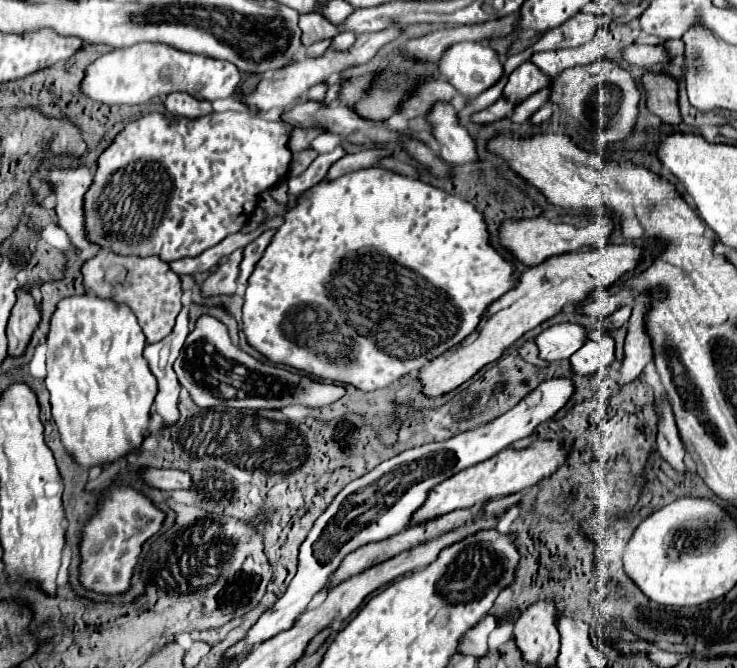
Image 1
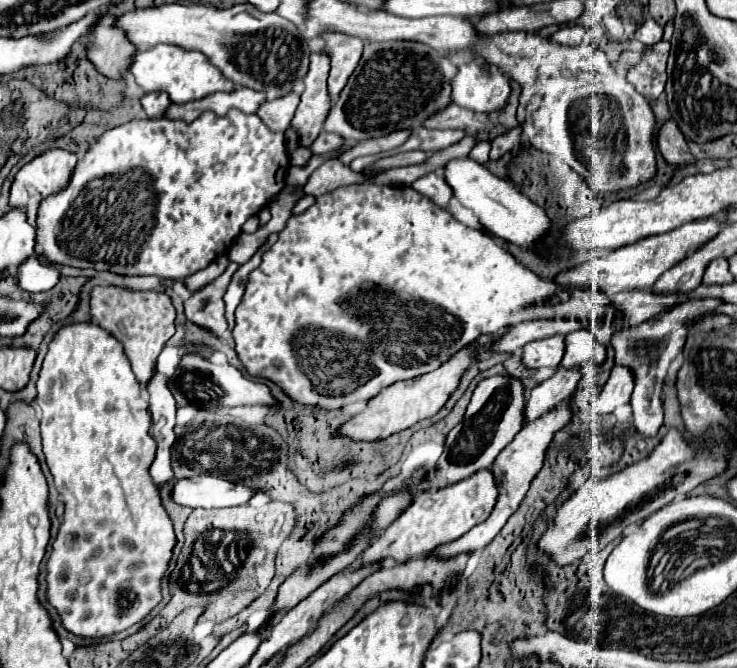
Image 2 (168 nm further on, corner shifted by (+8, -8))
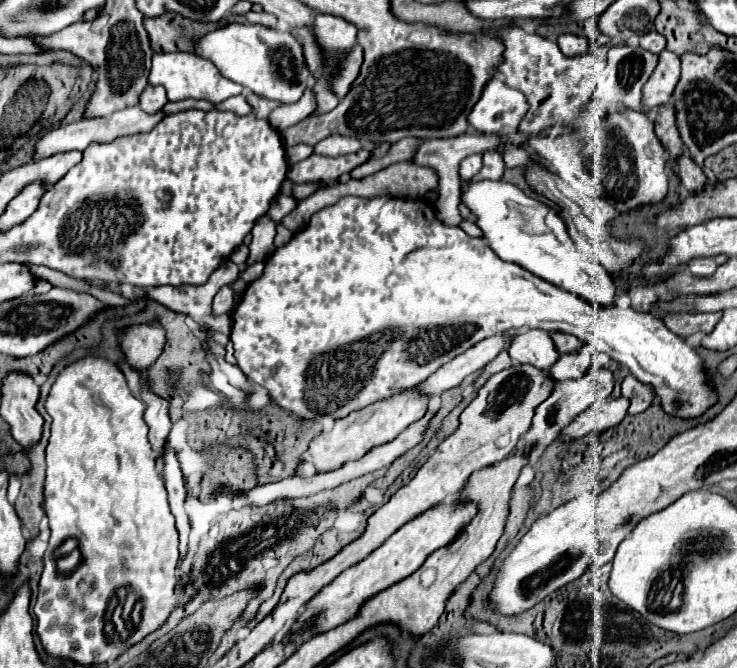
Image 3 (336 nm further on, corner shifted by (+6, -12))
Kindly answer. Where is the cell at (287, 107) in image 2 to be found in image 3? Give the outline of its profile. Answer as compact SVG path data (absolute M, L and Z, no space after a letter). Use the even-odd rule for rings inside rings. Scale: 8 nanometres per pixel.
M248 94L246 100L248 100L248 104L254 108L254 114L256 114L258 118L264 118L264 120L268 118L268 114L270 114L276 106L280 106L280 104L272 102L272 100L262 98L262 96L256 96L256 94Z

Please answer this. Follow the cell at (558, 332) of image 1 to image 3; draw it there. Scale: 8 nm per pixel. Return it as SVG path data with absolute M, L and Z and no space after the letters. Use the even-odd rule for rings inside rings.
M528 330L524 334L518 334L512 340L508 354L520 364L530 364L540 370L552 368L552 364L560 358L550 334L544 330Z

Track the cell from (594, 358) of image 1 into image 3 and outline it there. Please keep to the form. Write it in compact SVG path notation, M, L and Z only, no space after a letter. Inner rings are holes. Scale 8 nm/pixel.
M552 332L552 340L554 340L554 346L560 354L568 354L568 352L576 352L576 348L582 346L582 342L572 336L572 334L564 334L564 332Z

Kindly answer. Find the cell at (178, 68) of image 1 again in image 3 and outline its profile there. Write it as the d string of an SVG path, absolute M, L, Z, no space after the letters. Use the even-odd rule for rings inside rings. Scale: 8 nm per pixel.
M172 52L172 54L154 54L154 60L152 60L152 70L150 70L150 78L148 78L150 84L158 86L162 84L166 88L166 94L168 94L168 100L176 102L176 100L186 100L186 98L204 98L212 104L218 104L230 96L238 96L242 94L242 86L236 84L236 82L230 82L228 78L220 76L218 68L198 56L198 54L186 54L186 52Z

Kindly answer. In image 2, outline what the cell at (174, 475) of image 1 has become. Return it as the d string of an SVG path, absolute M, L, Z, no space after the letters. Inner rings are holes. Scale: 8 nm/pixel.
M196 476L178 480L172 490L176 504L190 508L226 508L246 504L254 494L242 486L220 476Z

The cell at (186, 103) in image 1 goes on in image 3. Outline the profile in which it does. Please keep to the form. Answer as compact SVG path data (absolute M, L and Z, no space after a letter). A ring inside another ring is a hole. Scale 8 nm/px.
M148 84L140 96L140 108L148 114L158 112L166 102L168 102L168 98L166 98L166 90L162 86Z

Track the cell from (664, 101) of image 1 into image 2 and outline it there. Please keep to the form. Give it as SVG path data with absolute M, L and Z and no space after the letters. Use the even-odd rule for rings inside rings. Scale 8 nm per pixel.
M670 118L662 124L660 132L658 132L658 150L664 156L664 160L670 166L680 166L680 164L690 164L694 162L688 144L684 140L684 134L680 132L680 128L676 126L676 122Z

